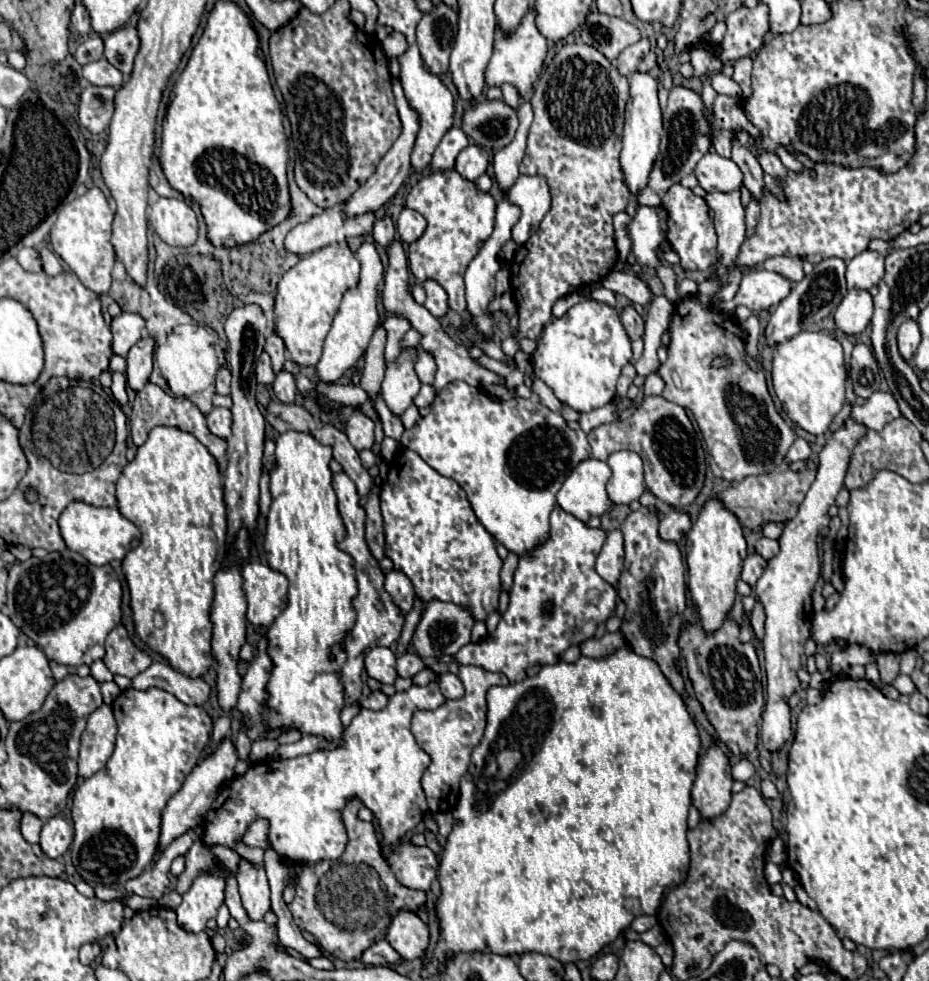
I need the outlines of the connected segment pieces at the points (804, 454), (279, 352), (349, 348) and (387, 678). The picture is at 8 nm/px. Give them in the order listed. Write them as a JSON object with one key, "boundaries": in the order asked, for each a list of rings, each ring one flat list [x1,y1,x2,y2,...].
{"boundaries":[[[797,438,794,440,790,450,786,452,786,464,792,464,792,462,798,462,798,460,806,460,811,456,811,448,809,443,803,438]],[[270,332,268,338,266,338,266,352,270,354,270,358,272,358,272,368,274,368,274,372,278,374,278,372,282,370,282,366,284,366,286,356,284,356,284,342,282,342,274,332]],[[362,242,360,248,356,250,356,258,360,262,360,280,354,288,346,290,344,298,342,298,342,304,340,304,340,310,334,318,334,324,324,340,324,352,322,352,322,358,320,362,316,364,316,374,322,382,326,384,332,384,336,380,340,380,344,376,344,372,348,368,352,368,356,364,358,358,364,356,368,344,370,344,370,338,378,326,378,310,376,310,376,302,378,302,378,284,382,282,384,278,384,268,382,268,382,262,380,262,380,256,378,256,378,250,376,250,376,244,374,242]],[[376,646,366,654,366,672,370,678,382,684,394,684,396,680,396,656,390,648]]]}

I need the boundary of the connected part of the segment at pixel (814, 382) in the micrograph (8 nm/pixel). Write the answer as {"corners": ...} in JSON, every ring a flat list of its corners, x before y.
{"corners":[[800,332,784,346,776,346,774,352,774,368,772,368,772,384,778,400,782,402,788,418,810,434,824,434,834,416,842,410,846,368,844,368,844,352,840,342,826,336,824,332]]}

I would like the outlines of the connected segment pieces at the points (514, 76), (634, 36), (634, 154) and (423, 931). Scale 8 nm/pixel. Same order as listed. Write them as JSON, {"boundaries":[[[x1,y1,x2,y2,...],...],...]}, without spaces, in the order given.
{"boundaries":[[[530,10,524,16,524,20,518,26,518,30,510,38,502,30,496,32,494,54,492,54,490,64,486,68,486,84,488,86,498,86,498,88,502,84,512,84,518,90,520,98,528,96,532,92,534,82,540,76,542,64,544,64,544,58,546,58,546,46,548,46,548,40,538,32,538,28,534,24,534,10]],[[598,10,590,12,584,26,582,26,582,40,600,50,608,60,618,58,618,54,630,46,636,44,636,40,640,40,642,34,640,30,622,20,622,18,612,18,612,16,604,16]],[[634,72,630,76,630,98,626,104,626,124,620,152,620,168,624,172,624,184,634,196,648,186,648,176,658,156,660,134,662,134,662,112,656,94,656,80,646,72,644,74]],[[398,912,388,926,386,940,404,960,416,960,424,958,430,944,430,932,414,912]]]}

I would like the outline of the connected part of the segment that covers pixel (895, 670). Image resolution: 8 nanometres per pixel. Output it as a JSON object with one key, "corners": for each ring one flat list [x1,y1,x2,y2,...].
{"corners":[[878,654,876,656,880,676,886,684,890,684,900,674,900,656,898,654]]}

